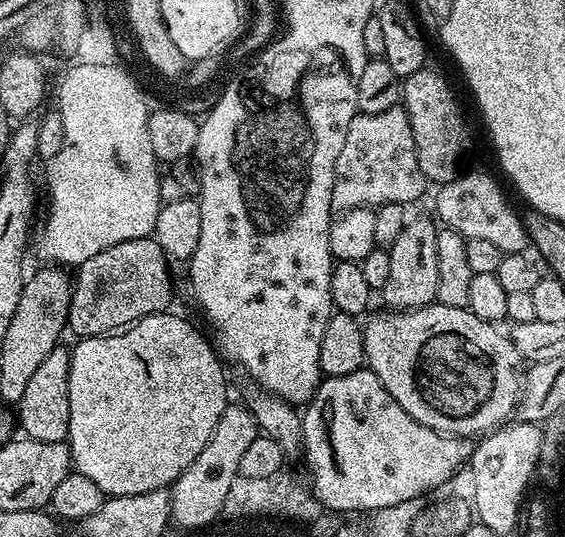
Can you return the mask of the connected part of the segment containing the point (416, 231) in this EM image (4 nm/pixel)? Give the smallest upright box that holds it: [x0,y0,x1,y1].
[379,218,439,311]

